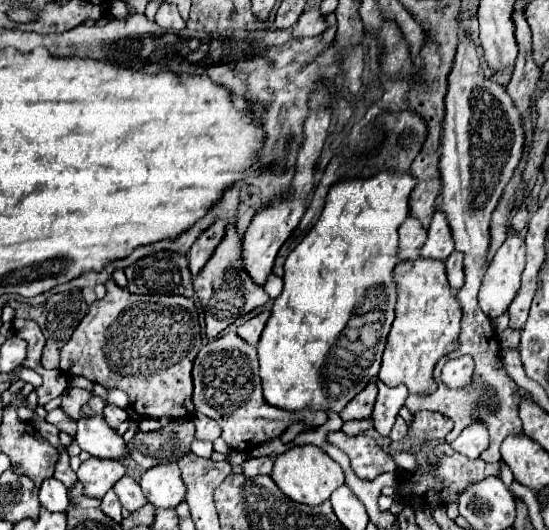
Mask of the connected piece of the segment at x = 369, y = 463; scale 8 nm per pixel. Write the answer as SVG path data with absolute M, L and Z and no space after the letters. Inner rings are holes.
M330 431L326 435L326 441L350 457L352 469L360 479L372 481L380 473L392 473L396 469L394 457L366 435L350 437L344 431Z

